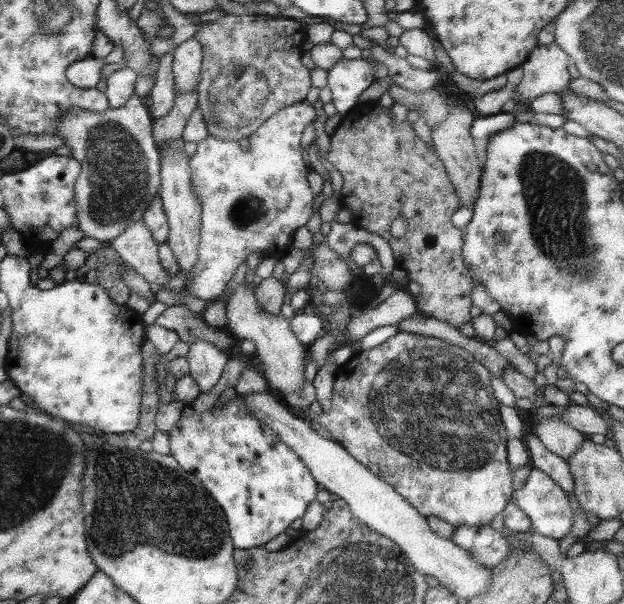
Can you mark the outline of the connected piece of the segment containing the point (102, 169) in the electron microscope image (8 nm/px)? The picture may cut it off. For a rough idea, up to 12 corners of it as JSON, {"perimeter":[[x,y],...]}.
{"perimeter":[[143,98],[69,108],[53,135],[79,163],[83,237],[111,240],[158,194]]}

